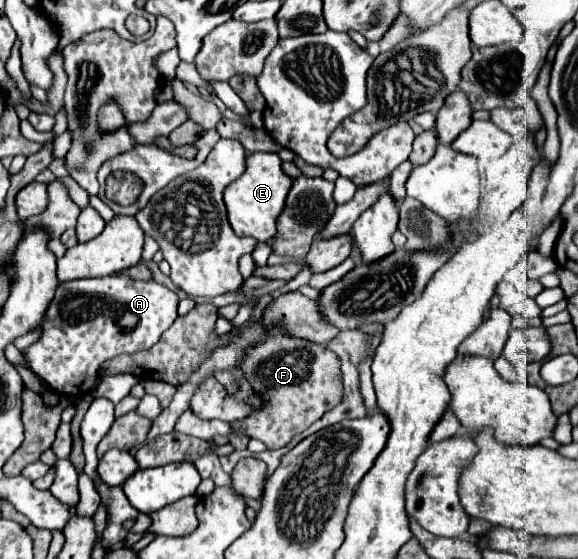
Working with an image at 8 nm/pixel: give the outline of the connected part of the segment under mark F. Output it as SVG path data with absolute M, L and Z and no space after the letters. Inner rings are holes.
M277 328L269 330L267 340L247 352L241 370L253 388L263 392L265 410L255 412L251 418L235 422L233 426L249 438L265 442L269 450L285 446L295 434L303 432L311 422L319 420L327 410L341 402L343 384L337 354L325 346L283 336Z

